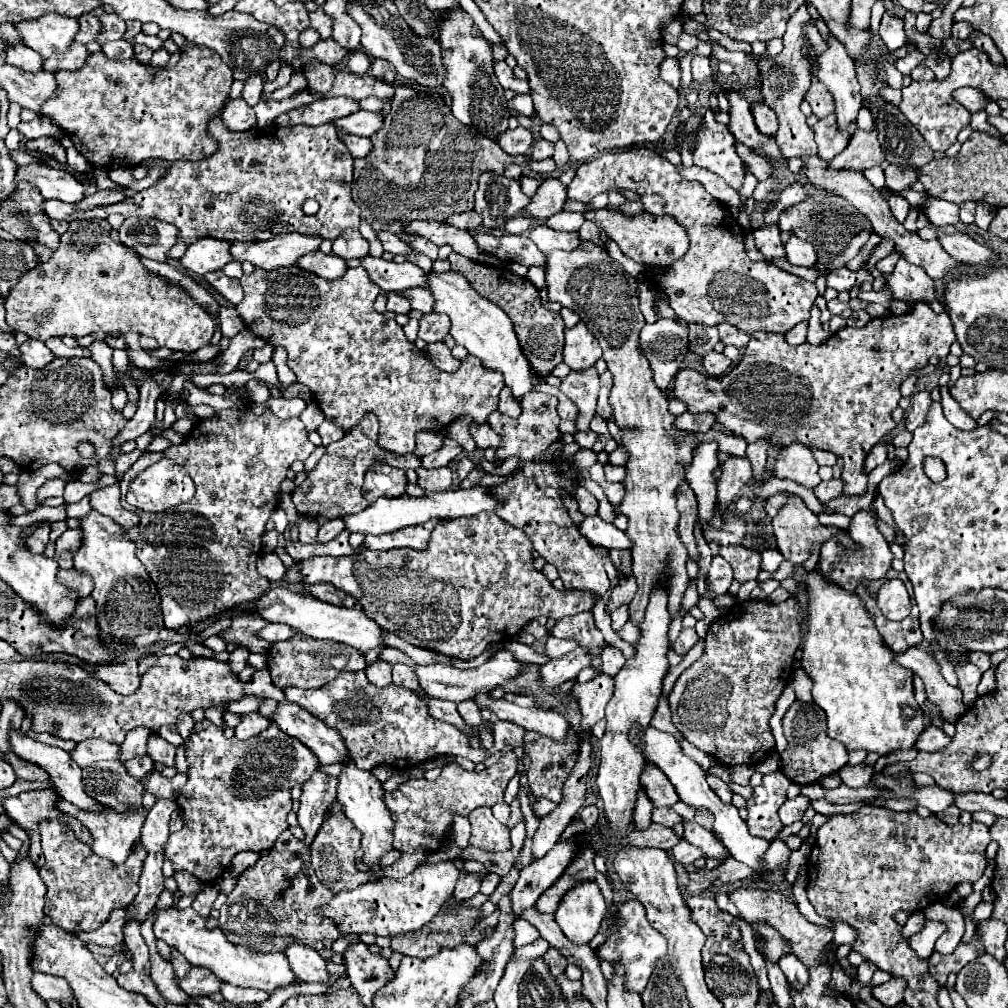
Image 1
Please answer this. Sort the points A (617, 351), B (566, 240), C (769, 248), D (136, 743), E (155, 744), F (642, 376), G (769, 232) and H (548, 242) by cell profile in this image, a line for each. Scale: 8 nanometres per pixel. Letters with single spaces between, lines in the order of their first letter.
A F
B H
C G
D
E

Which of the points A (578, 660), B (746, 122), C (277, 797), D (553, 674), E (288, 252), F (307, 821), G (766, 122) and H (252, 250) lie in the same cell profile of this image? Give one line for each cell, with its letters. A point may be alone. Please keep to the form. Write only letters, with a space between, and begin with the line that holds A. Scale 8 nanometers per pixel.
A D
B
C
E H
F
G

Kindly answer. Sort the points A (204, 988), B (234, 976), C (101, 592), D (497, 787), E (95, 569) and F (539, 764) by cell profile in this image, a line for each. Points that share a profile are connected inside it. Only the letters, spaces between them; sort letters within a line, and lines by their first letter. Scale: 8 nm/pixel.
A
B
C E
D
F

